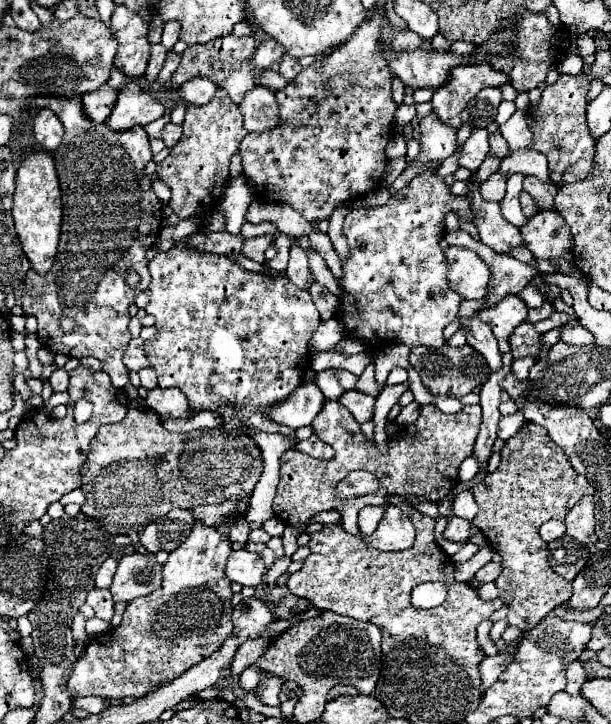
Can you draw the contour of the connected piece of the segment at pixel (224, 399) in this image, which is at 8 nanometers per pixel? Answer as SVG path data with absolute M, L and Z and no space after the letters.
M179 240L175 242L175 246L167 252L161 252L157 254L153 260L149 260L149 272L151 272L151 284L149 288L145 290L147 296L149 296L149 304L145 306L145 312L149 316L155 318L155 328L157 328L157 336L155 338L149 338L145 342L145 354L147 354L147 360L151 364L151 368L157 372L157 380L159 380L159 386L161 388L179 388L187 400L189 400L189 406L191 410L197 414L197 412L203 412L203 410L211 410L211 412L217 412L223 420L223 428L227 432L237 432L237 434L247 434L251 436L253 430L261 430L261 432L267 432L267 434L281 434L285 438L291 438L295 440L295 428L289 428L285 424L277 424L269 418L269 410L277 404L281 404L293 390L297 390L303 382L303 372L305 368L309 368L309 356L307 356L307 342L311 338L311 334L315 332L315 328L319 326L321 318L319 318L319 312L311 300L311 294L307 290L301 290L297 288L295 284L291 284L291 280L287 276L279 276L279 278L273 278L273 276L267 276L263 272L249 272L245 268L241 268L239 264L231 262L227 256L219 256L219 254L205 254L205 252L195 252L195 250L189 250L185 246L185 240Z

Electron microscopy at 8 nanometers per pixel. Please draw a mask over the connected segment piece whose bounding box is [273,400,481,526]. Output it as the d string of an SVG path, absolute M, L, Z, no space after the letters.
M327 400L321 416L317 416L311 426L313 432L335 450L335 456L331 460L317 460L301 452L287 450L279 460L281 480L273 500L273 512L281 522L289 526L301 526L311 516L337 508L337 502L333 500L333 488L353 470L373 472L387 492L397 494L409 506L413 506L411 498L427 498L429 502L439 504L441 498L445 498L459 482L457 472L461 462L473 454L479 424L479 404L463 406L463 410L457 414L445 414L435 406L421 406L421 416L417 422L399 428L397 438L391 438L387 442L387 450L381 452L373 440L365 438L361 426L347 408L343 408L339 402Z

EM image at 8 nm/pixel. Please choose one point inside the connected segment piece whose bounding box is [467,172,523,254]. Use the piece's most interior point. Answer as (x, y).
(493, 230)

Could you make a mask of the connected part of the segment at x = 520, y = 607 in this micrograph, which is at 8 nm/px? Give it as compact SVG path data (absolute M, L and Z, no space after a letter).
M525 422L521 430L505 442L497 472L473 488L473 496L479 504L479 514L473 518L473 524L503 558L503 572L495 584L499 590L513 592L513 604L507 614L509 626L529 630L533 624L539 624L549 610L571 596L571 584L549 568L545 560L547 544L537 538L537 532L547 520L565 520L567 512L587 494L593 494L591 484L581 478L567 464L565 454L559 454L559 448L545 438L545 428L533 422Z

